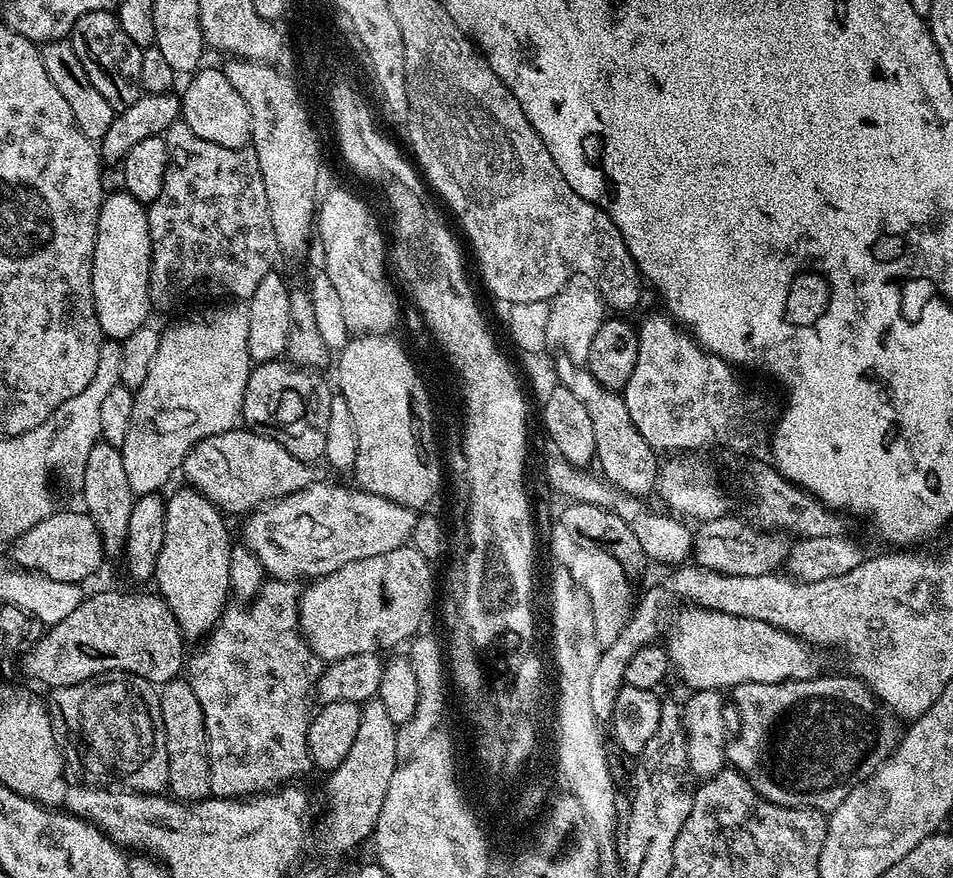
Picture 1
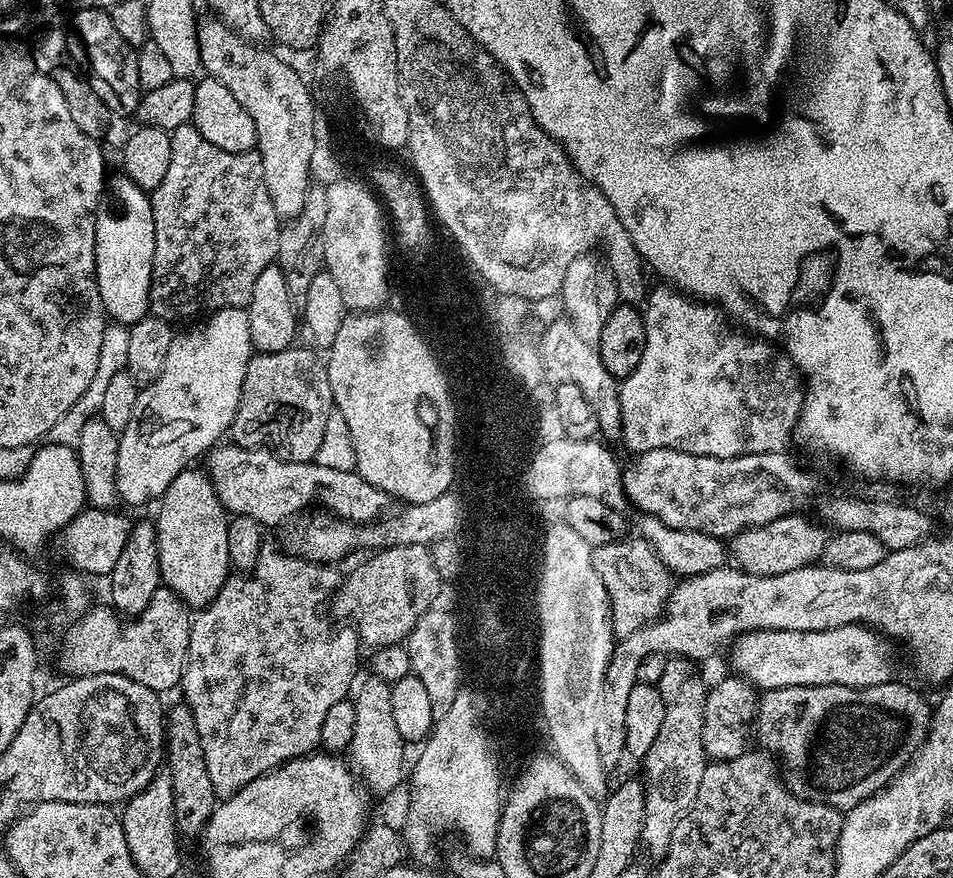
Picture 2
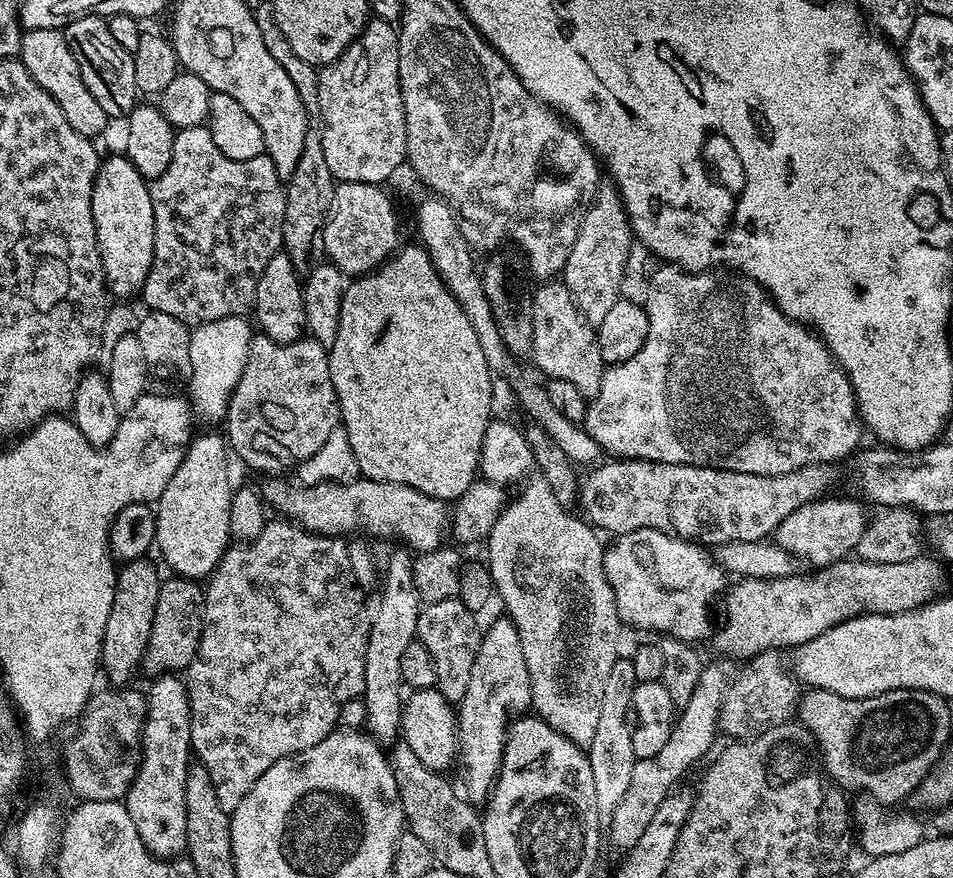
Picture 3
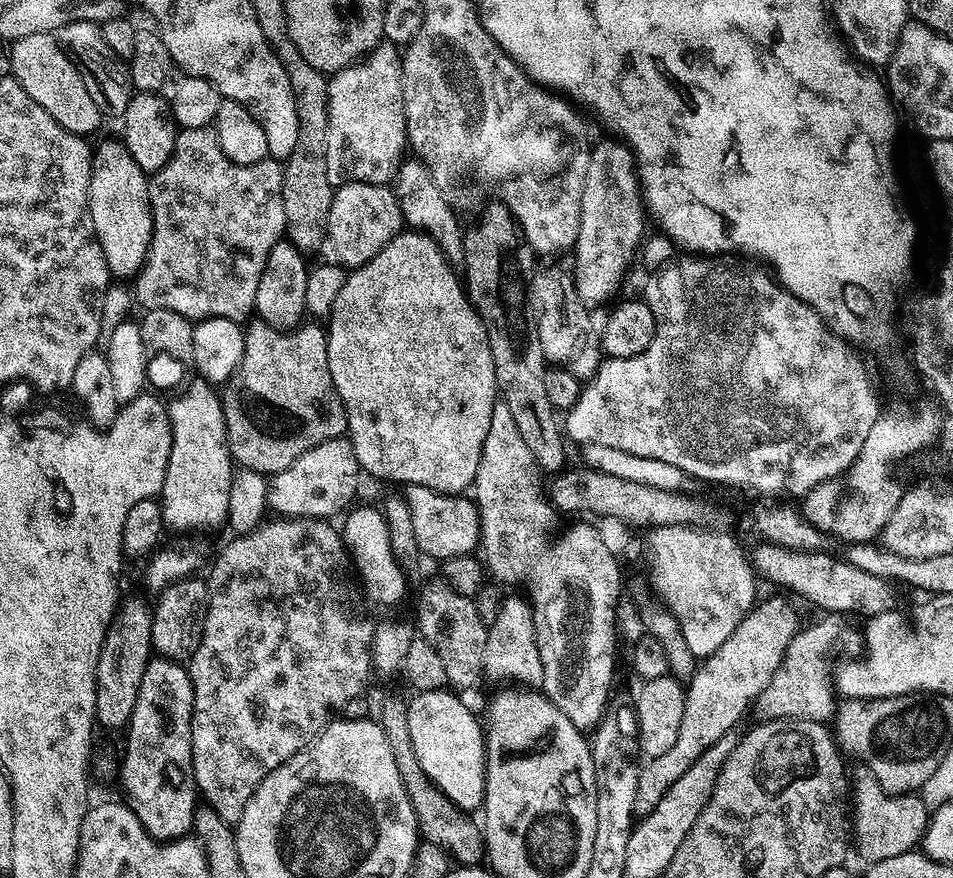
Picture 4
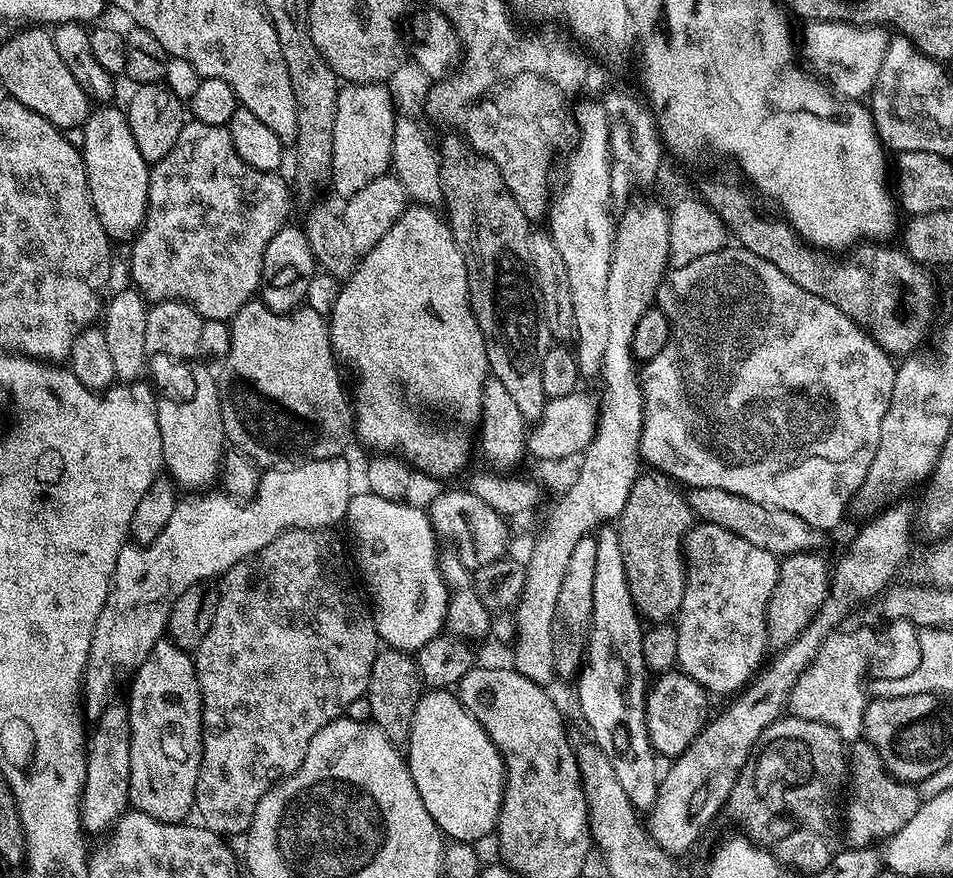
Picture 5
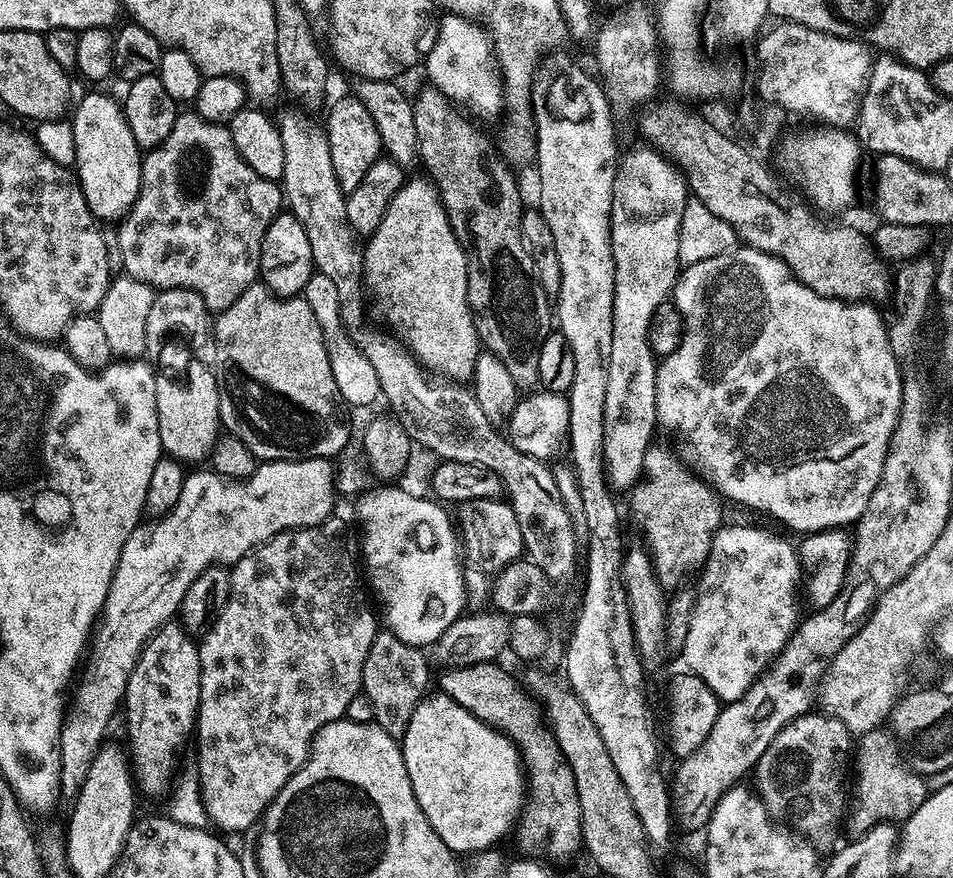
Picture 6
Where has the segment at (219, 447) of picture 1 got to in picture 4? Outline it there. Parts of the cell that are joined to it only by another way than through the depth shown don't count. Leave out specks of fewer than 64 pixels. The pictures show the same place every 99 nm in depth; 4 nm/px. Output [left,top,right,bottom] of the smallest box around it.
[402,484,480,562]

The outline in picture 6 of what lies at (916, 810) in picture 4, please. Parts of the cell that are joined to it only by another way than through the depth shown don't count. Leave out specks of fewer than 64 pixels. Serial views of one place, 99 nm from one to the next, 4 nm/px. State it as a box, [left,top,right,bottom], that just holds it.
[846,726,930,838]

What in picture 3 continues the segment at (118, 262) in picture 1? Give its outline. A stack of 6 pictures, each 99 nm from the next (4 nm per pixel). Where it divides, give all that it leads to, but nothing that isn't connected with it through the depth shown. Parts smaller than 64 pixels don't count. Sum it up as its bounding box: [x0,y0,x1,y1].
[92,154,154,298]

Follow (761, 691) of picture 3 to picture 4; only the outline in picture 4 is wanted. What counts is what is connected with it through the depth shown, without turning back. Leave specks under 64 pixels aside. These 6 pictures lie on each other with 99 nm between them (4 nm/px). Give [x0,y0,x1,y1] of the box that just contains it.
[758,620,838,722]

